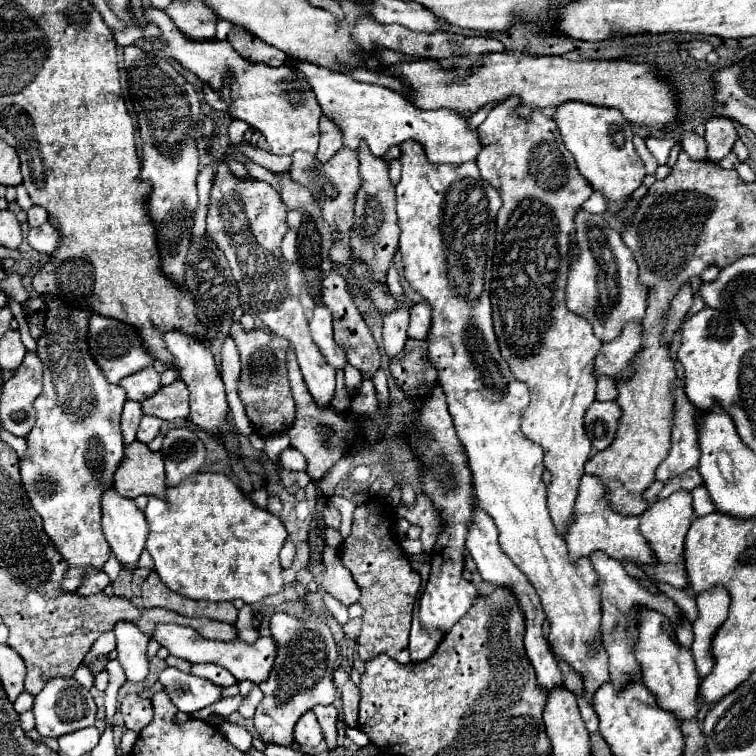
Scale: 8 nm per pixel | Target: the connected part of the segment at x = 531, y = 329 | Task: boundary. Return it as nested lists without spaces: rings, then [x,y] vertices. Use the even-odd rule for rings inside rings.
[[[507,99],[493,107],[489,117],[477,127],[479,141],[483,145],[477,165],[481,177],[491,183],[501,199],[503,207],[497,213],[497,235],[495,235],[495,257],[493,257],[493,279],[491,279],[491,303],[493,303],[493,325],[501,355],[509,363],[513,375],[529,385],[531,401],[523,411],[521,431],[527,439],[539,443],[545,451],[545,467],[551,473],[551,485],[547,487],[549,513],[559,529],[559,535],[567,535],[569,525],[575,521],[575,499],[579,493],[579,481],[583,477],[583,465],[591,453],[591,439],[585,435],[583,417],[595,401],[595,375],[593,359],[601,349],[601,341],[595,337],[591,323],[571,313],[565,307],[565,283],[569,271],[569,251],[575,247],[575,213],[591,197],[583,175],[575,165],[573,155],[563,145],[559,129],[553,119],[543,111],[535,111],[531,119],[519,119],[515,115],[519,103]]]

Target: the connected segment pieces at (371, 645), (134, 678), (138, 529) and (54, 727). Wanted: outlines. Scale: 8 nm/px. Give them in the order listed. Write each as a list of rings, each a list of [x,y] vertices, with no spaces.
[[[363,503],[353,513],[353,527],[349,537],[341,545],[341,561],[351,571],[355,583],[361,589],[359,605],[363,607],[363,629],[359,635],[359,655],[363,661],[373,659],[379,653],[387,653],[399,663],[409,663],[409,627],[411,611],[415,605],[421,577],[415,573],[401,549],[393,539],[393,517],[391,509],[383,513],[373,511],[371,505]]]
[[[117,623],[115,625],[117,637],[117,661],[121,663],[127,681],[139,683],[147,677],[147,643],[149,639],[135,627],[133,623]]]
[[[115,489],[103,495],[103,531],[113,555],[123,569],[135,571],[149,535],[149,525],[133,501],[123,499]]]
[[[51,679],[51,683],[47,683],[47,687],[35,697],[33,713],[37,721],[37,733],[41,737],[61,737],[75,729],[83,729],[89,723],[95,723],[97,705],[91,693],[83,689],[75,679]]]

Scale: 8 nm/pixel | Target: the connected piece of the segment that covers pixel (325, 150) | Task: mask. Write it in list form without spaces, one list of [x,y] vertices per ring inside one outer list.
[[[323,115],[323,127],[321,127],[321,141],[319,141],[319,151],[317,151],[317,161],[327,163],[339,149],[343,147],[343,139],[339,139],[339,131],[335,131],[333,123]]]

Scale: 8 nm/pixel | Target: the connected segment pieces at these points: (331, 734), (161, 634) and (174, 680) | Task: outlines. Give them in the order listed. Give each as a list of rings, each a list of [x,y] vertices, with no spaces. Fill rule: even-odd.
[[[317,705],[313,709],[313,713],[317,715],[317,721],[319,721],[321,729],[323,729],[325,743],[329,745],[329,751],[333,751],[337,747],[337,729],[335,729],[337,709],[333,705]]]
[[[159,625],[153,639],[157,639],[163,647],[169,649],[171,655],[185,659],[189,663],[215,663],[225,667],[237,681],[263,683],[275,661],[275,641],[271,637],[259,637],[255,643],[245,643],[239,637],[231,641],[211,641],[201,637],[195,629],[183,625]]]
[[[167,667],[159,675],[159,683],[167,691],[169,699],[175,703],[175,707],[183,713],[193,713],[197,709],[203,709],[215,701],[221,699],[221,687],[215,687],[215,683],[195,677],[191,673],[183,673],[175,667]]]

